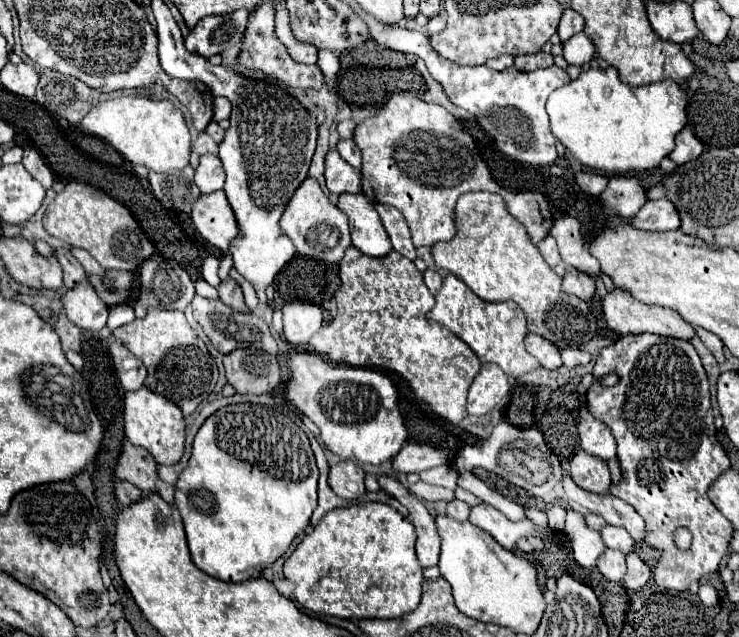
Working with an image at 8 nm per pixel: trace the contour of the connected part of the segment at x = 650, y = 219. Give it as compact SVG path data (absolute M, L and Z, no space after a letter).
M667 199L647 201L633 219L625 219L623 223L635 225L645 231L669 231L681 227L679 213L675 213L675 207Z

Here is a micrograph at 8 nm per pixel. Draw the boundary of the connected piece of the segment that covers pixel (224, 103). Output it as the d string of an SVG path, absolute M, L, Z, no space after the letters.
M221 96L214 97L213 101L213 120L220 122L229 119L231 114L230 101Z

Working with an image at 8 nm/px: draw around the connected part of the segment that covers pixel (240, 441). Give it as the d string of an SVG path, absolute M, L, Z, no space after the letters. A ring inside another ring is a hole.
M237 403L237 405L227 405L227 409L219 409L219 413L213 413L203 427L199 429L199 433L195 435L193 441L193 455L189 459L189 465L181 471L177 483L175 483L175 503L177 509L183 517L185 523L185 533L187 533L187 543L189 543L189 551L193 557L193 563L205 571L211 577L217 577L221 581L239 583L251 579L251 569L249 567L259 567L259 565L273 565L293 543L293 539L309 525L311 513L317 507L317 479L319 479L319 469L315 463L315 455L311 451L309 439L305 435L305 431L295 425L289 417L285 417L283 413L265 407L265 405L253 405L253 403Z

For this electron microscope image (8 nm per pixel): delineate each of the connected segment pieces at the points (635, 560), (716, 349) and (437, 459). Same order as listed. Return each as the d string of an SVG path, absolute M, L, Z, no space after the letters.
M627 555L627 575L621 581L627 589L641 589L651 577L651 569L639 559L639 555Z
M693 327L695 329L695 333L699 335L699 339L709 347L709 351L713 351L713 355L715 355L715 359L719 361L719 363L723 363L723 343L721 343L721 339L719 337L715 337L713 333L705 333L703 329L699 329L699 327Z
M409 443L393 459L395 471L407 473L407 475L421 473L423 469L433 469L437 465L447 465L447 463L449 463L449 449L431 447L425 443Z

